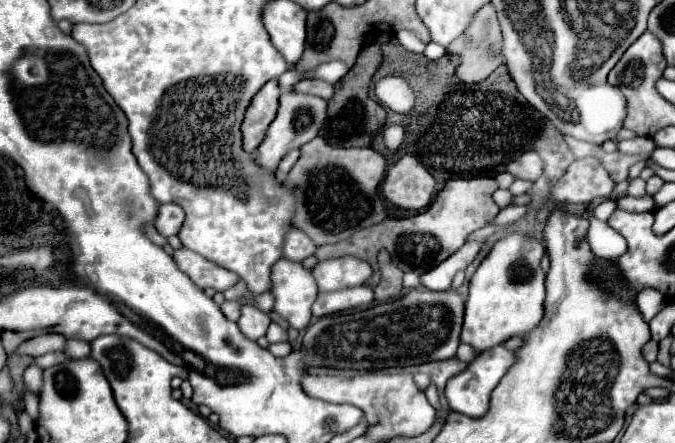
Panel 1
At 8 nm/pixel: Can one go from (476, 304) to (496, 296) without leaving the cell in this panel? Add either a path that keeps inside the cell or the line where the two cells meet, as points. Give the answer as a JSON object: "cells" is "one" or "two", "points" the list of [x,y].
{"cells":"one","points":[[486,299]]}

